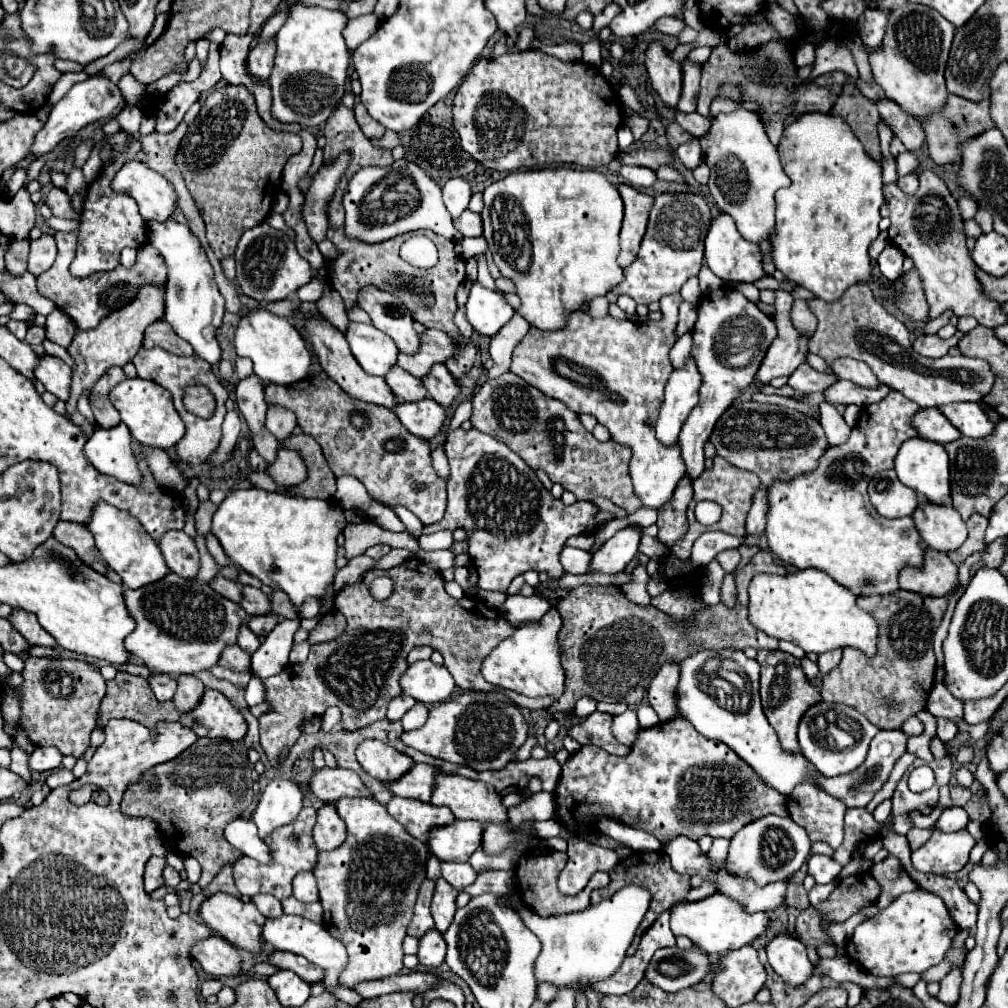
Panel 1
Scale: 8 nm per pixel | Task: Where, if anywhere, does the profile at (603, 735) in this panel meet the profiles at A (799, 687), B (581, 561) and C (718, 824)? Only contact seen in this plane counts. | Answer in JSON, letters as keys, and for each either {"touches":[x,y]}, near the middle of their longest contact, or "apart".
{"A":"apart","B":"apart","C":{"touches":[606,750]}}

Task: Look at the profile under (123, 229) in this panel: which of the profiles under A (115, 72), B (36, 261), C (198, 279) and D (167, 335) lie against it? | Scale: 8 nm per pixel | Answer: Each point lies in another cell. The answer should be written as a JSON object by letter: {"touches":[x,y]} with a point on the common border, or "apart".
{"A":"apart","B":"apart","C":{"touches":[148,232]},"D":"apart"}

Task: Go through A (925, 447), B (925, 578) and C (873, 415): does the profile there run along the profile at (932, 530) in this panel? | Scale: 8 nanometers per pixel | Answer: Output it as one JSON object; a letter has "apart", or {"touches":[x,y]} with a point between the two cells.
{"A":{"touches":[934,503]},"B":{"touches":[936,550]},"C":{"touches":[918,531]}}

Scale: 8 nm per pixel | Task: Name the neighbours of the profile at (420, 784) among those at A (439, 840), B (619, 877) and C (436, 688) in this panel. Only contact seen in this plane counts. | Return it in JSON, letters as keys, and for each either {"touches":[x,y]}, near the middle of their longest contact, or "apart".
{"A":"apart","B":"apart","C":"apart"}

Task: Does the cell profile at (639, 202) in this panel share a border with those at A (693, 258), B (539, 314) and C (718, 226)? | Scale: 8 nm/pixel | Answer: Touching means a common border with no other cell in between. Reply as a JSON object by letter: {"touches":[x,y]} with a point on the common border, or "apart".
{"A":{"touches":[644,234]},"B":{"touches":[621,226]},"C":"apart"}

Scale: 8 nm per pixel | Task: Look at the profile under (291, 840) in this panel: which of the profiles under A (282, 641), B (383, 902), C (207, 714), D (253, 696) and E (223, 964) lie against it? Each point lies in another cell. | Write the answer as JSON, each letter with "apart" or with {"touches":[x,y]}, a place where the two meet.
{"A":"apart","B":{"touches":[317,861]},"C":"apart","D":"apart","E":"apart"}

